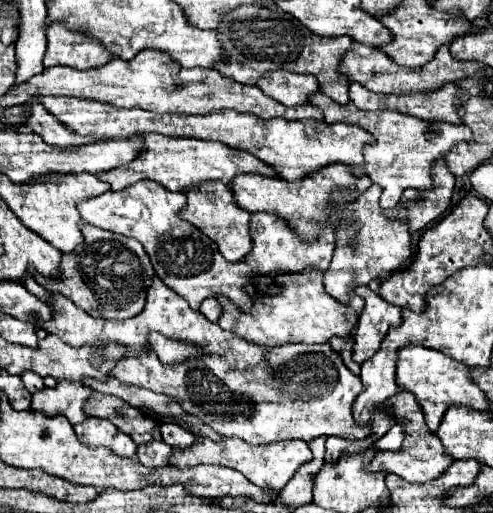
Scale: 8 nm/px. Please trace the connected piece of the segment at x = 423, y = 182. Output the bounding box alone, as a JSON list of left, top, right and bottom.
[308,92,472,208]

